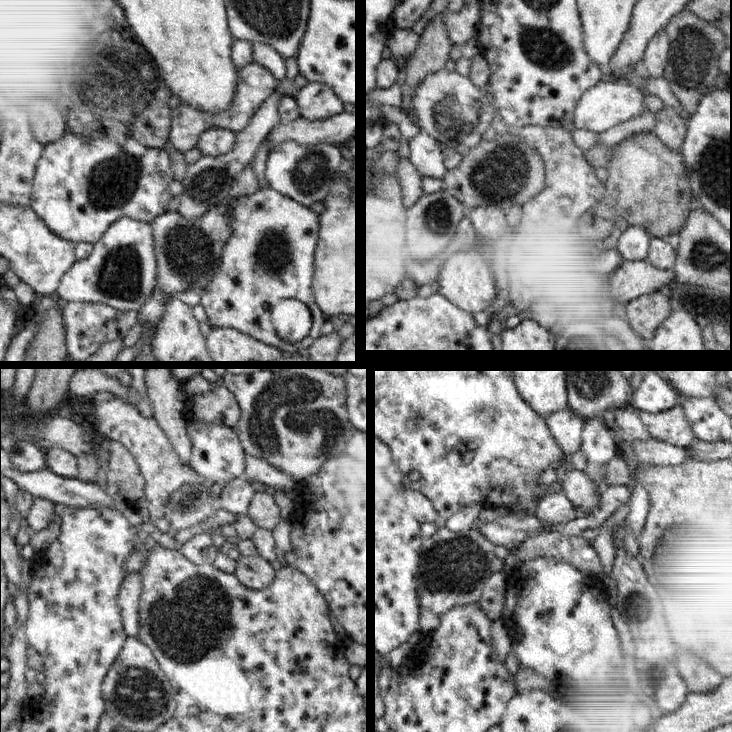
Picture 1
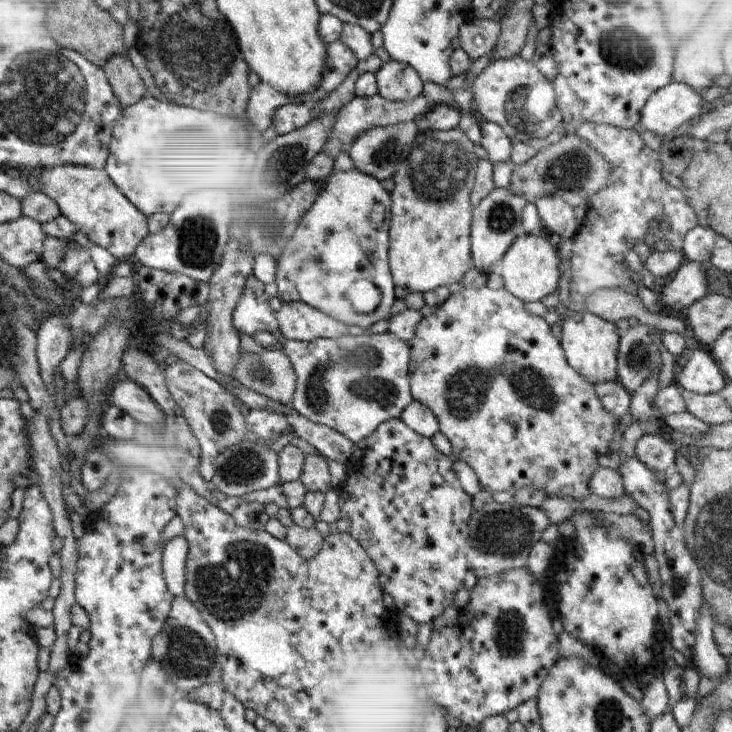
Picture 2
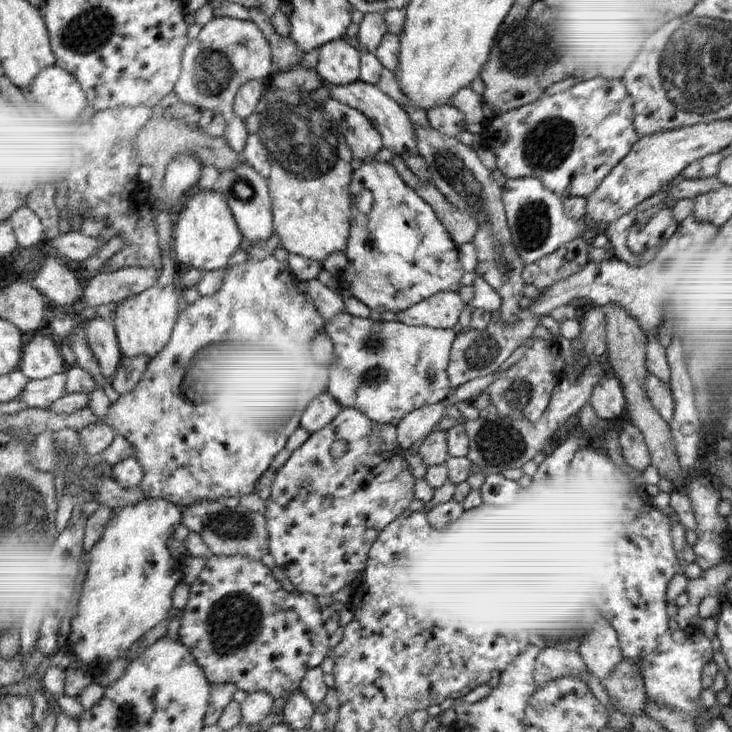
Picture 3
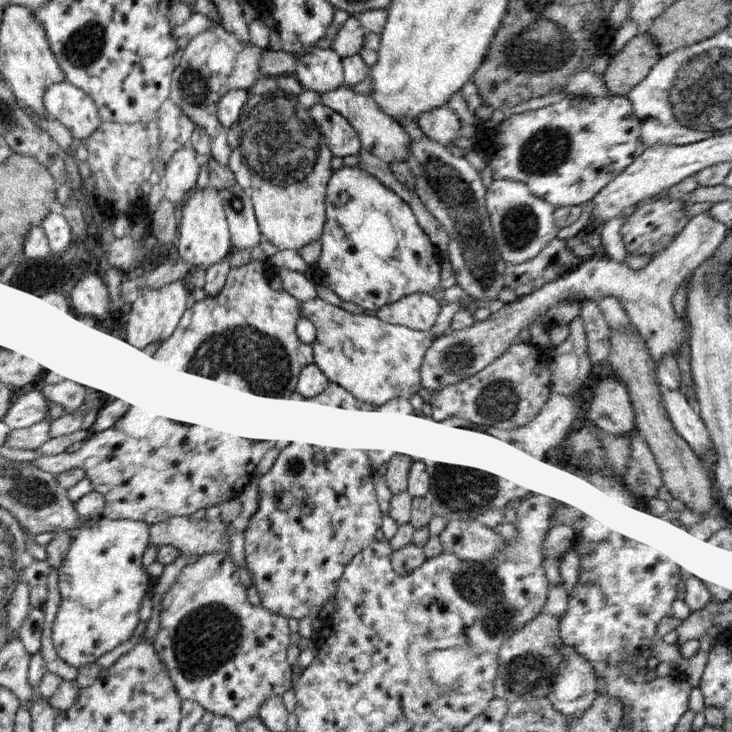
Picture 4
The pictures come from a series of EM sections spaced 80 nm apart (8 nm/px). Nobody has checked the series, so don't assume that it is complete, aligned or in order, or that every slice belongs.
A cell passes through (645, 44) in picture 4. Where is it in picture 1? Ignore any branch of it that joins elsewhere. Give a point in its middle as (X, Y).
(45, 123)

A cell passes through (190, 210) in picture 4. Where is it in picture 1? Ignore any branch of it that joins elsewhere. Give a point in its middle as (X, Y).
(465, 281)

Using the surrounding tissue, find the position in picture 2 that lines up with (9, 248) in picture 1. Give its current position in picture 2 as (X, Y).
(83, 213)

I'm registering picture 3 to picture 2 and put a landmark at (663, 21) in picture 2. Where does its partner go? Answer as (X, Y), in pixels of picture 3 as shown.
(59, 2)

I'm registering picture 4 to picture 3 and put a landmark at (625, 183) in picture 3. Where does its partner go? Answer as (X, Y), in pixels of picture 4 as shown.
(626, 189)

